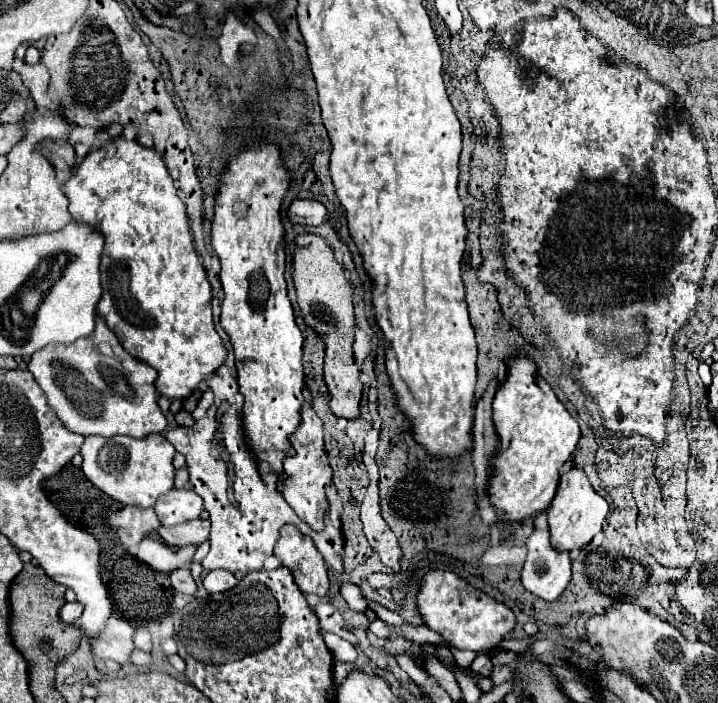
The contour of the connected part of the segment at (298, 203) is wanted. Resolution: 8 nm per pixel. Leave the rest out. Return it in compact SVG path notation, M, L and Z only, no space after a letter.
M294 200L288 208L288 220L292 224L302 224L302 226L320 226L328 214L326 208L316 202L316 200Z

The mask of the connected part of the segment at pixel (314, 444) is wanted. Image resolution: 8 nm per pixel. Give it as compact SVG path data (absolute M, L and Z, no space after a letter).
M312 406L302 408L302 424L296 430L296 434L290 438L294 456L288 456L284 460L284 470L290 474L290 480L282 480L282 494L284 500L292 506L292 510L298 514L300 520L304 520L312 530L324 530L324 516L328 510L328 498L326 498L326 486L332 482L332 468L330 464L322 464L320 456L324 454L324 438L322 438L322 420L316 416Z

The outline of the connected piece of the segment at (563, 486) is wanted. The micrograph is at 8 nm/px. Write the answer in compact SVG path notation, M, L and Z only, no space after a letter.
M572 466L568 472L560 476L560 484L552 504L548 508L548 526L550 526L550 544L556 550L574 550L578 546L588 544L596 532L602 530L602 522L608 516L608 502L592 490L592 484L582 468Z

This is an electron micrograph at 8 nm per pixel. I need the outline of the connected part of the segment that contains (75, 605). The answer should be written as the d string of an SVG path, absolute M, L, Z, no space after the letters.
M68 602L68 604L64 604L64 608L60 610L60 618L62 618L64 622L76 622L76 620L80 618L82 610L84 610L84 606L82 606L80 602Z

